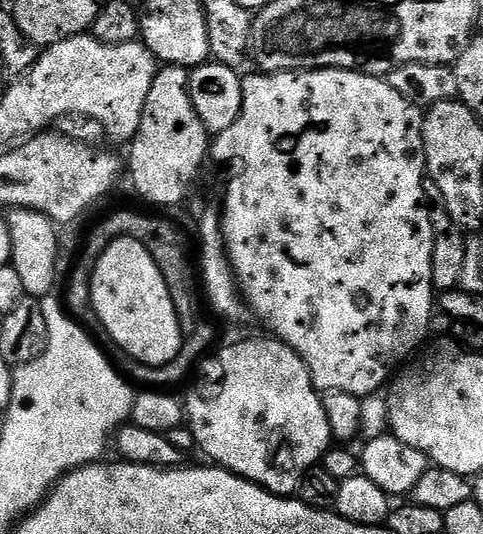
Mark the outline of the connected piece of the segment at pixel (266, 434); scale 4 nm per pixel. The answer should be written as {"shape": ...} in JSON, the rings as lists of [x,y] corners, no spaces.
{"shape":[[[266,337],[251,338],[224,350],[216,349],[198,363],[193,374],[195,383],[188,388],[185,397],[185,422],[195,437],[196,447],[200,451],[203,449],[214,465],[264,486],[270,494],[291,496],[298,491],[305,472],[320,465],[323,453],[331,449],[333,439],[329,420],[325,420],[320,391],[313,384],[305,360],[278,338]]]}

